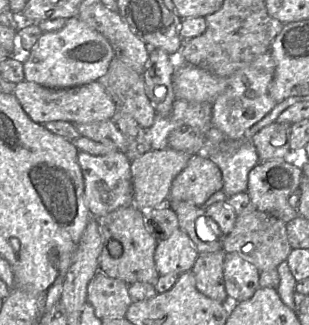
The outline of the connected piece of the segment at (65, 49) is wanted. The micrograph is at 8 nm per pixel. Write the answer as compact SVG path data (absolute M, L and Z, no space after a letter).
M78 16L67 19L61 30L43 32L29 53L24 54L26 81L48 88L70 88L101 80L116 52L110 42Z

